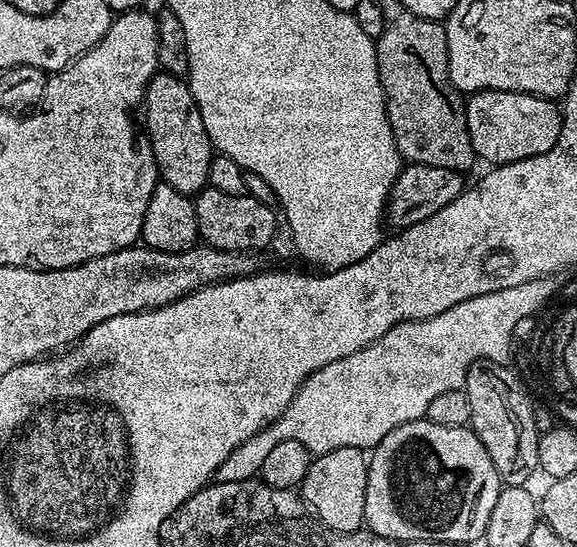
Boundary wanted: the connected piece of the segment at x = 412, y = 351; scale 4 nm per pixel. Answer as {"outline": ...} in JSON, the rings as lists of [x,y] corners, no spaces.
{"outline":[[[556,276],[531,279],[527,283],[519,283],[519,287],[507,287],[503,291],[475,295],[475,299],[463,299],[463,303],[455,303],[455,307],[447,307],[447,311],[422,321],[398,321],[391,331],[375,339],[375,343],[355,351],[355,355],[335,359],[335,363],[327,363],[327,367],[312,373],[301,384],[288,407],[266,429],[227,455],[225,462],[217,469],[216,480],[227,483],[254,480],[261,472],[263,459],[267,459],[267,454],[284,441],[303,443],[303,447],[307,447],[313,455],[335,451],[339,447],[372,450],[388,433],[395,431],[395,427],[422,420],[427,407],[431,407],[431,403],[439,399],[443,391],[464,389],[471,363],[482,360],[506,364],[505,337],[509,337],[513,321],[517,321],[517,317],[525,317],[525,313],[534,313],[533,309],[540,314],[545,309],[541,301],[548,306],[554,300],[557,280]]]}

